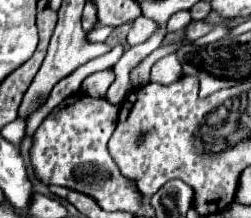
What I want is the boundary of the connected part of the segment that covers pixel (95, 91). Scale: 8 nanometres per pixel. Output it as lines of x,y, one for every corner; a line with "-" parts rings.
106,69
89,75
82,83
81,90
93,98
104,98
114,81
113,69

